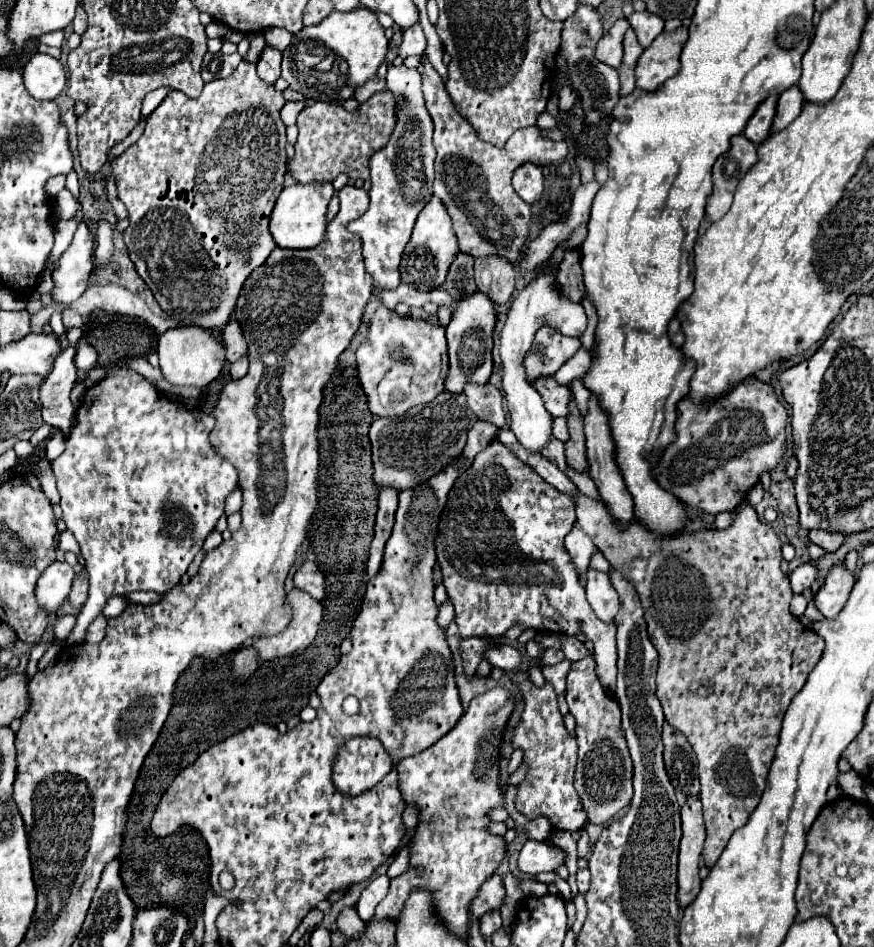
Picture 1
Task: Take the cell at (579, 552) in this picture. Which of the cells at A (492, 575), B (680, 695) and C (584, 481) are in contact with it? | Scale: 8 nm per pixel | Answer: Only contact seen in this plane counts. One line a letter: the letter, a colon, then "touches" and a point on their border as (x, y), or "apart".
A: touches (569, 553)
B: touches (587, 534)
C: apart

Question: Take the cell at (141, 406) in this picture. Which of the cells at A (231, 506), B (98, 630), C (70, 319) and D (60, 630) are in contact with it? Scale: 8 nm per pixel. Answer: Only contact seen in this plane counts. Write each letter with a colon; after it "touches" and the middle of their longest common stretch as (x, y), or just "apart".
A: touches (226, 498)
B: touches (88, 626)
C: apart
D: touches (72, 628)

